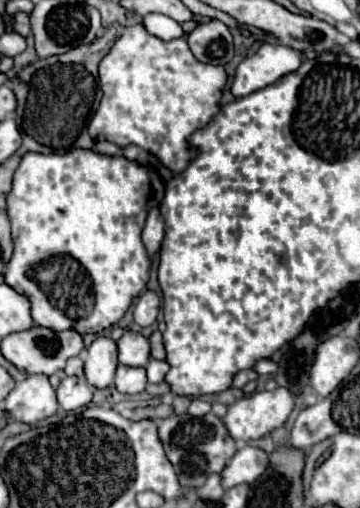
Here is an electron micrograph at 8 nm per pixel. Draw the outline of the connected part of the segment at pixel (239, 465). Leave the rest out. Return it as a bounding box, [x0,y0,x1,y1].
[221,447,269,489]

